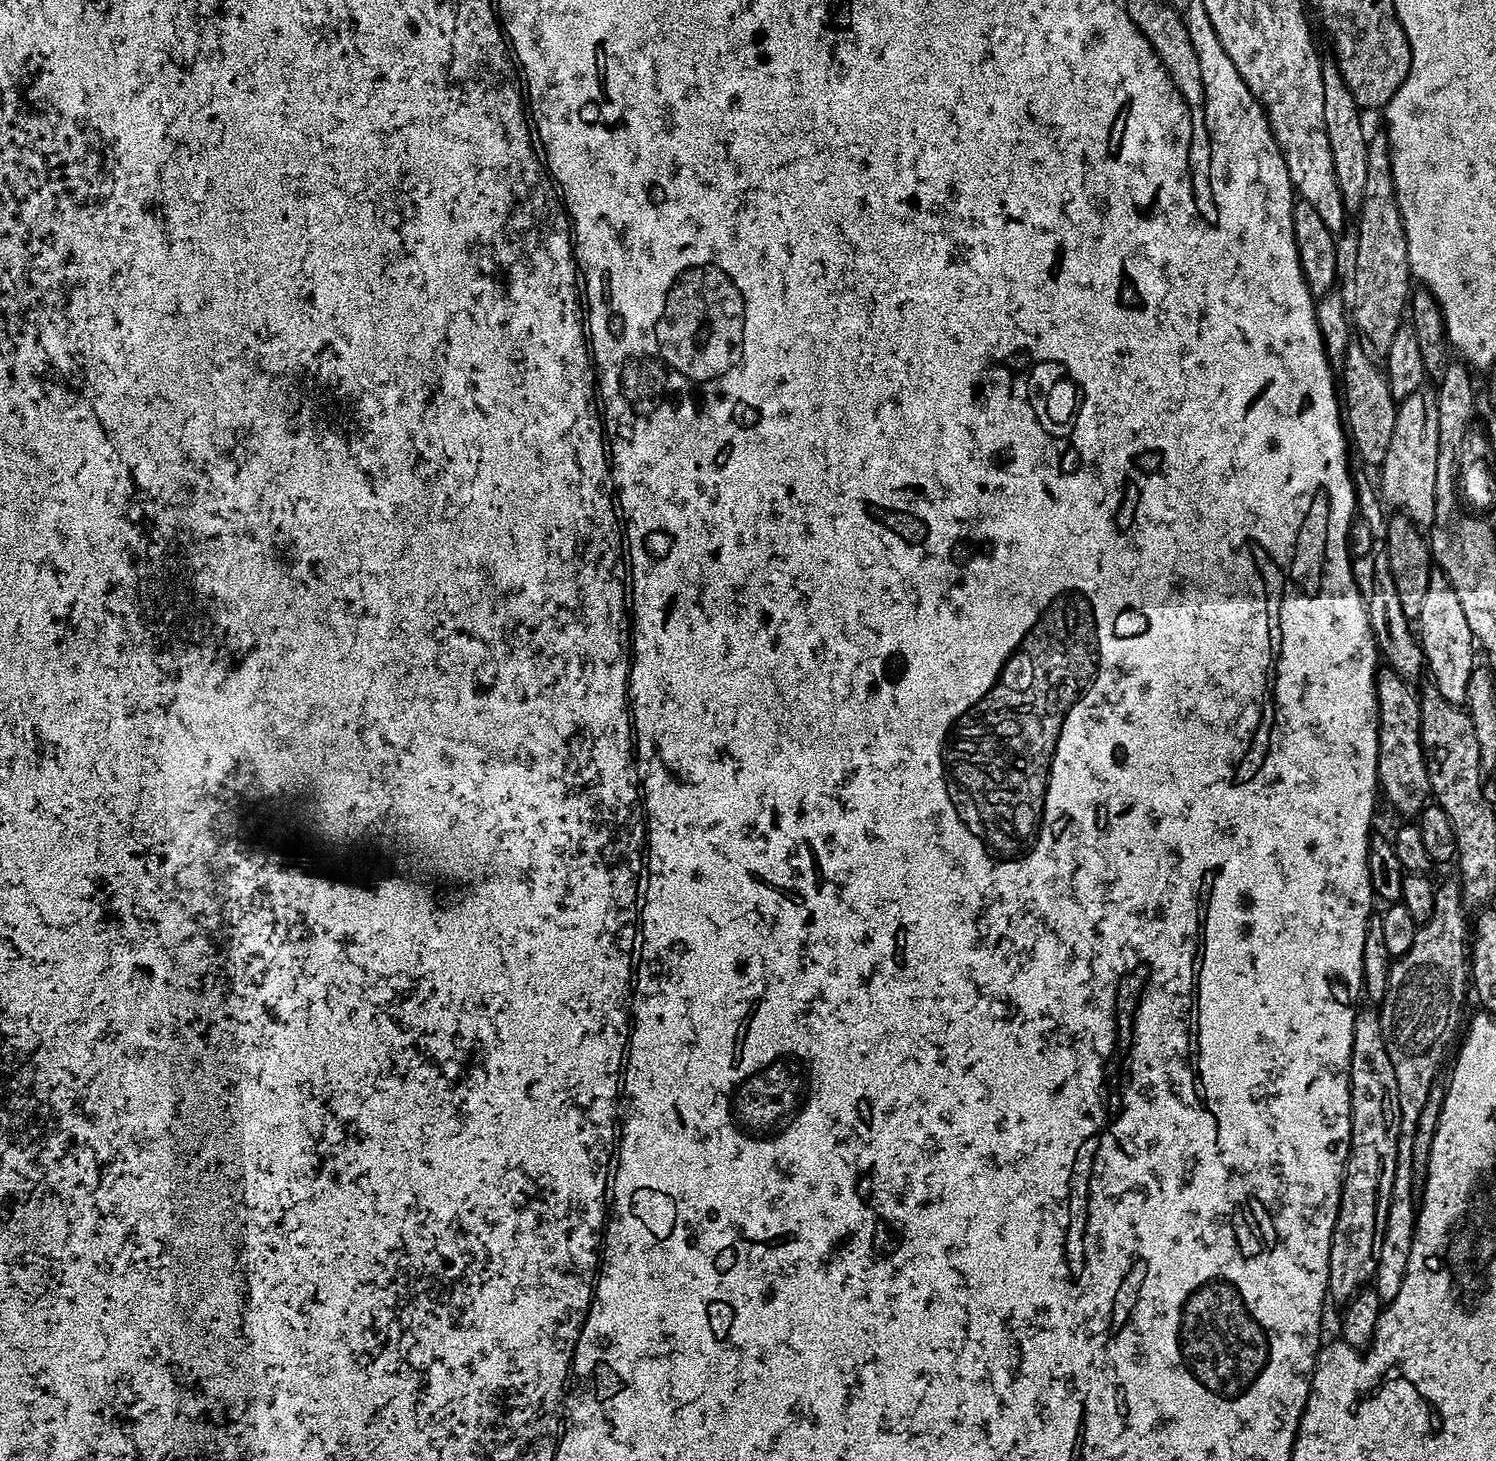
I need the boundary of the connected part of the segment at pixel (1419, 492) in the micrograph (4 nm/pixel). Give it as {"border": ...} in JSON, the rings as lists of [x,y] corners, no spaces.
{"border":[[[1421,386],[1399,401],[1394,435],[1386,449],[1386,458],[1378,466],[1378,492],[1383,503],[1411,518],[1417,526],[1431,525],[1434,518],[1434,481],[1438,474],[1438,406],[1435,391]]]}

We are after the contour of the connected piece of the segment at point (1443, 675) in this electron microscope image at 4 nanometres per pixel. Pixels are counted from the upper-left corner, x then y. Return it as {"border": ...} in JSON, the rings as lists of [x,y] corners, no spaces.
{"border":[[[1439,570],[1430,574],[1430,590],[1426,590],[1418,621],[1418,639],[1420,649],[1424,651],[1430,683],[1442,694],[1442,698],[1446,698],[1446,702],[1463,705],[1468,698],[1470,678],[1478,664],[1478,648],[1472,638],[1470,622],[1466,622],[1466,614],[1462,611],[1462,602],[1458,602],[1458,594],[1454,594],[1450,578]]]}

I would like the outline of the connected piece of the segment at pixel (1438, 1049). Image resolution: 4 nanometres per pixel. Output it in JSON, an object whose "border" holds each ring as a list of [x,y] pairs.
{"border":[[[1459,879],[1440,884],[1435,893],[1430,918],[1417,927],[1408,953],[1389,967],[1388,989],[1378,1006],[1386,1054],[1390,1054],[1394,1078],[1398,1078],[1400,1146],[1404,1150],[1411,1149],[1422,1106],[1426,1106],[1430,1090],[1437,1083],[1444,1051],[1460,1024],[1460,1003],[1464,1000],[1464,986],[1470,980],[1466,959],[1470,924],[1464,921],[1466,905],[1460,895]]]}

